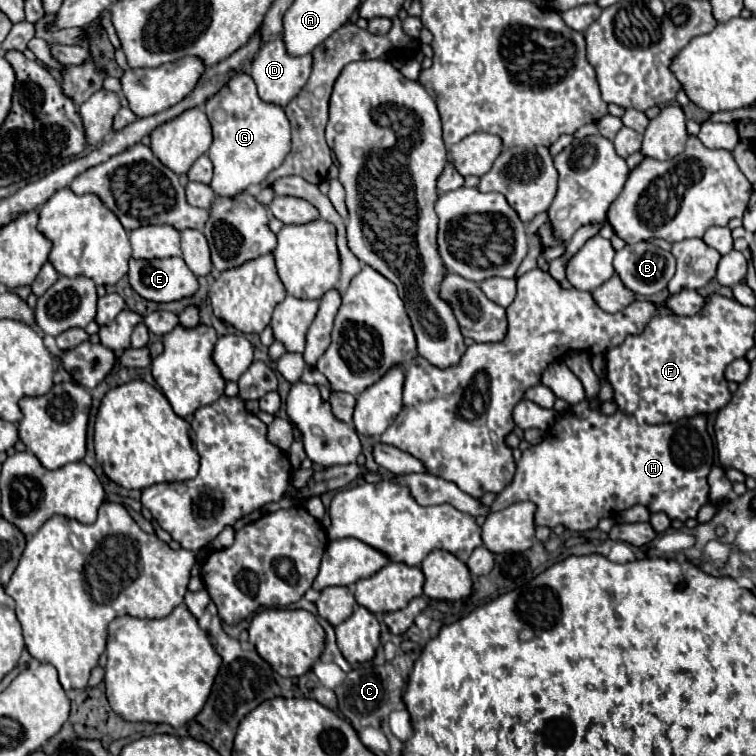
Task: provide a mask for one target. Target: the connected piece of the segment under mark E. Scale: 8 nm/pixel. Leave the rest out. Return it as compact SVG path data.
M181 257L129 259L129 283L143 299L171 303L197 293L197 277Z

